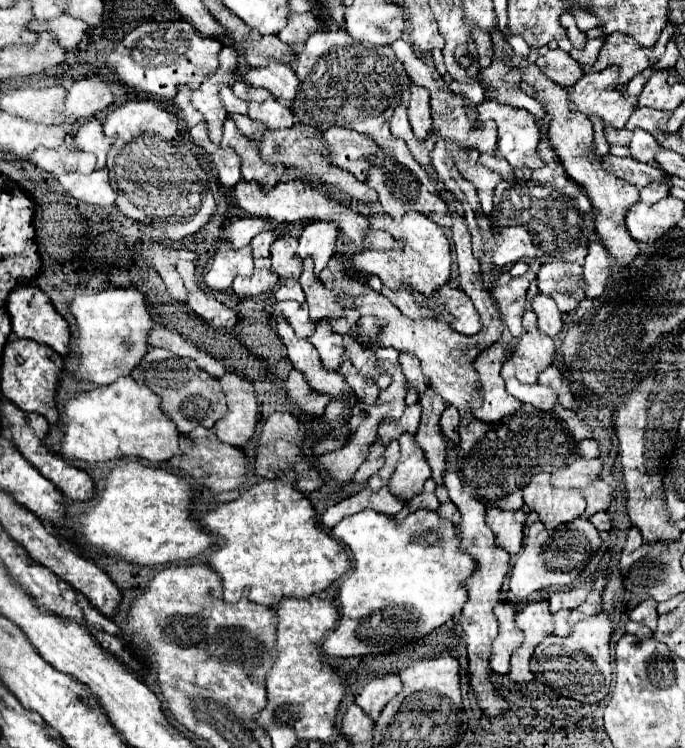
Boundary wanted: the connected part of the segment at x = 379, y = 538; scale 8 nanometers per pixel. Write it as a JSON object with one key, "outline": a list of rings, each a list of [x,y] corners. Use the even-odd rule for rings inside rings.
{"outline":[[[362,510],[340,520],[332,528],[332,534],[350,548],[354,564],[340,586],[342,618],[322,644],[328,656],[348,658],[402,648],[424,638],[428,632],[440,628],[452,616],[462,612],[464,602],[468,600],[466,580],[470,578],[472,568],[476,568],[476,560],[460,550],[458,528],[452,522],[444,522],[436,512],[416,510],[404,520],[396,520],[374,510]]]}

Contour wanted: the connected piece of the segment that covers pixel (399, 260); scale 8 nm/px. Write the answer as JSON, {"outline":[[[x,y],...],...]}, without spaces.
{"outline":[[[408,212],[400,222],[396,222],[388,214],[368,214],[372,228],[376,230],[388,230],[394,238],[406,240],[404,250],[364,250],[362,254],[356,254],[352,258],[352,268],[366,272],[366,274],[376,274],[382,278],[382,282],[388,288],[412,288],[424,296],[432,296],[438,288],[442,288],[450,280],[450,268],[452,268],[452,252],[450,252],[450,242],[444,234],[444,230],[426,218],[424,214],[418,212]]]}

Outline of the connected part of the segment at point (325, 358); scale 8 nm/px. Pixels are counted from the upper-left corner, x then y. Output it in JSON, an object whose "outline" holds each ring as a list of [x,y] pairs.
{"outline":[[[322,322],[316,330],[314,336],[308,338],[316,350],[320,352],[320,358],[322,362],[332,370],[332,368],[340,368],[342,364],[342,354],[344,354],[344,348],[342,348],[342,334],[336,334],[332,332],[332,328],[328,326],[328,322]]]}

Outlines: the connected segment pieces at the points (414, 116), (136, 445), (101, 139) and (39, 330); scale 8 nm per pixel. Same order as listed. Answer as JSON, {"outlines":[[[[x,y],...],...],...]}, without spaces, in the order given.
{"outlines":[[[[410,84],[410,108],[408,120],[418,140],[426,140],[428,132],[432,130],[432,116],[430,116],[430,98],[428,90],[416,84]]],[[[120,378],[110,386],[68,400],[64,404],[62,426],[66,432],[52,448],[68,460],[108,462],[114,458],[144,458],[148,462],[168,462],[172,456],[180,454],[180,432],[162,412],[160,396],[132,378]]],[[[94,119],[84,123],[74,137],[74,141],[78,149],[88,152],[92,150],[96,154],[97,168],[106,166],[107,154],[112,146],[113,138],[104,134],[99,121]]],[[[16,286],[8,298],[8,314],[12,318],[12,330],[18,338],[36,340],[46,344],[62,356],[70,354],[70,328],[68,322],[56,312],[50,298],[38,286]]]]}

